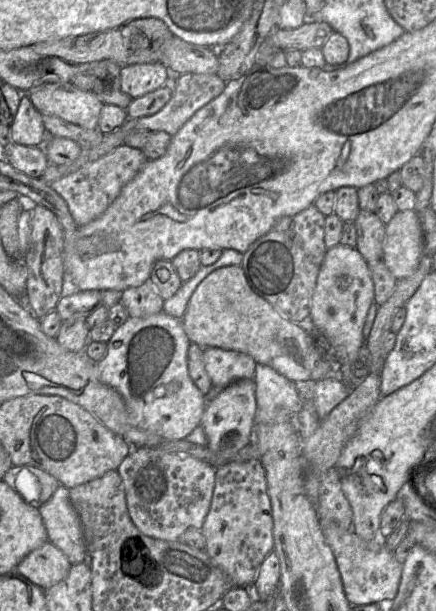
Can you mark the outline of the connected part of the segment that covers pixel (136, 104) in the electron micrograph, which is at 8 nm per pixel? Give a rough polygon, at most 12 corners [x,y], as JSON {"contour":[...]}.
{"contour":[[171,73],[161,87],[133,99],[129,118],[150,116],[172,98],[178,76]]}

